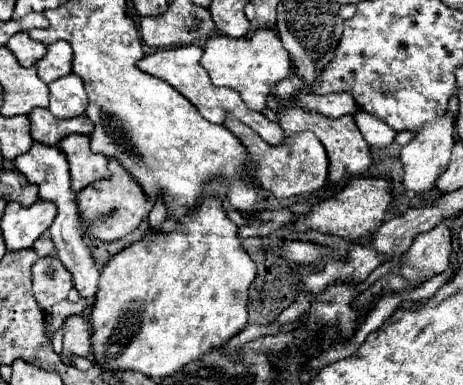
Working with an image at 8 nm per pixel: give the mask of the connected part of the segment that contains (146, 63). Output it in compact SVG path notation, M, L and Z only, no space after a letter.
M180 46L180 48L172 48L172 50L162 50L162 52L156 52L156 54L150 54L150 56L144 56L140 62L138 62L138 68L146 74L152 74L152 76L158 76L162 80L166 80L172 88L176 88L184 98L188 98L198 110L200 114L210 120L210 122L216 122L216 124L222 124L226 120L228 114L232 114L234 118L238 118L240 122L244 122L246 126L250 126L254 132L258 132L268 144L272 146L280 146L280 142L284 142L284 130L280 128L278 122L270 122L262 112L252 112L244 100L240 100L240 94L238 92L232 92L232 88L220 88L220 86L214 86L210 82L210 76L208 72L200 66L200 58L202 58L202 48L200 46Z

